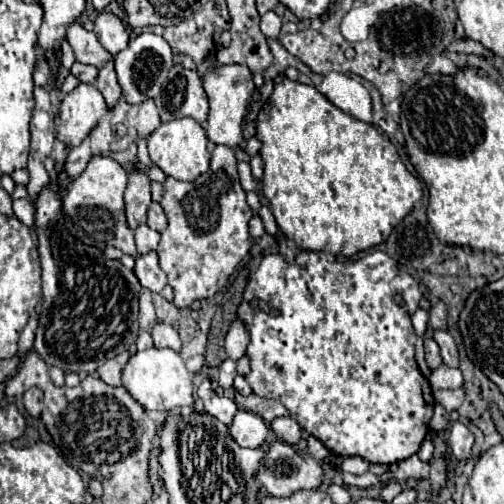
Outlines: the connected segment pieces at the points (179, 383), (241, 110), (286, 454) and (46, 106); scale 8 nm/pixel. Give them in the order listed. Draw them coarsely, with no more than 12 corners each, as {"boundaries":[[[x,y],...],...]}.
{"boundaries":[[[169,348],[135,352],[123,386],[147,412],[193,406],[193,374]],[[245,64],[209,70],[207,136],[237,148],[255,90]],[[271,442],[257,474],[277,498],[323,484],[321,462]],[[35,88],[35,110],[55,118],[55,108],[43,88]]]}

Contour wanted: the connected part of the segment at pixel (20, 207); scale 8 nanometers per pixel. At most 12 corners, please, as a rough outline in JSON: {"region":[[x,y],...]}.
{"region":[[13,200],[13,212],[33,230],[33,202]]}

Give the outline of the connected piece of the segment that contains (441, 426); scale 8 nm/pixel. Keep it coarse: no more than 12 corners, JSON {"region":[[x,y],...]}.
{"region":[[441,404],[435,406],[429,426],[435,432],[449,428],[449,414]]}

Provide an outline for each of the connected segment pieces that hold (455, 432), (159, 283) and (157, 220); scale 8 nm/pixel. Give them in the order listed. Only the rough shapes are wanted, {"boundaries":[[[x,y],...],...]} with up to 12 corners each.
{"boundaries":[[[461,422],[449,428],[449,448],[457,460],[471,456],[473,434]],[[157,252],[137,256],[135,276],[141,286],[161,292],[167,276]],[[151,202],[147,226],[163,232],[167,218],[159,202]]]}

